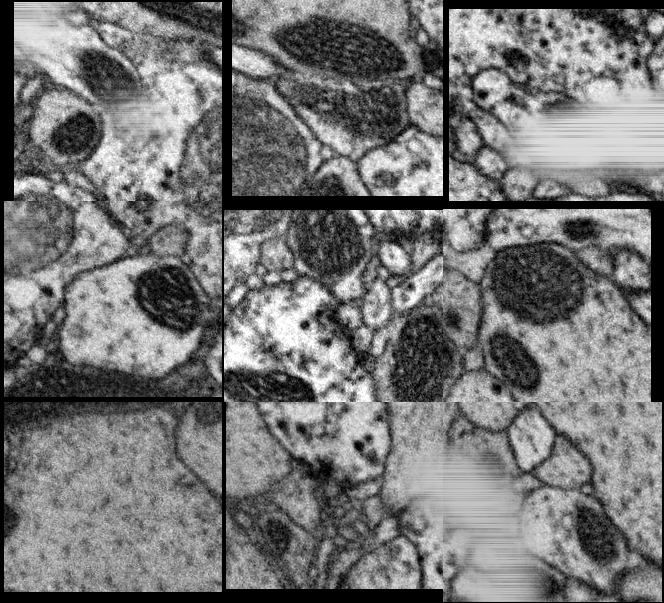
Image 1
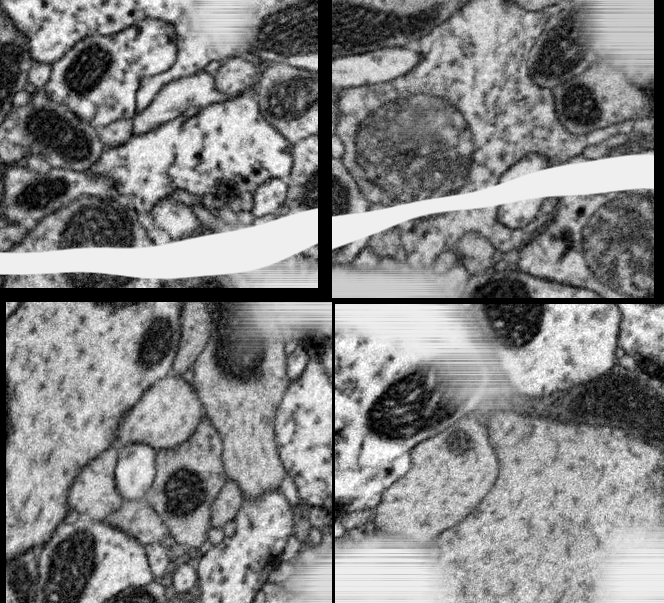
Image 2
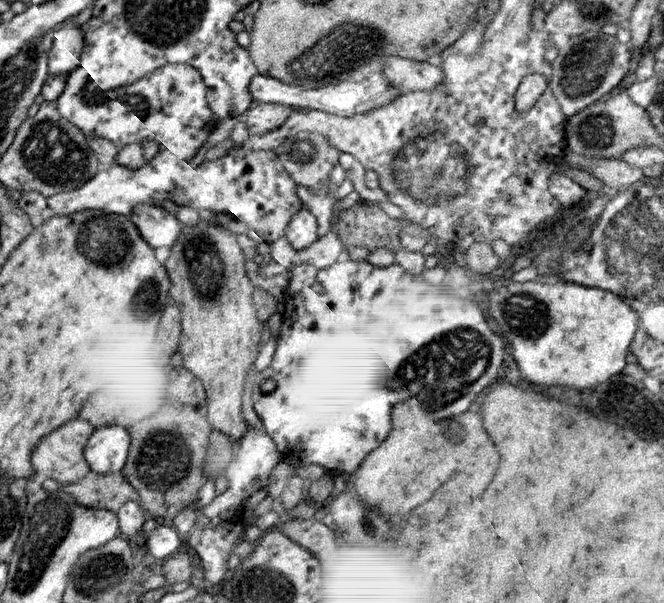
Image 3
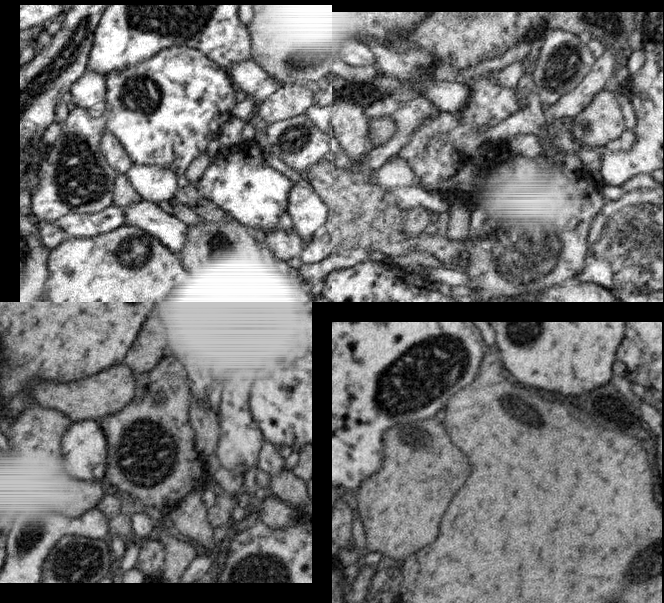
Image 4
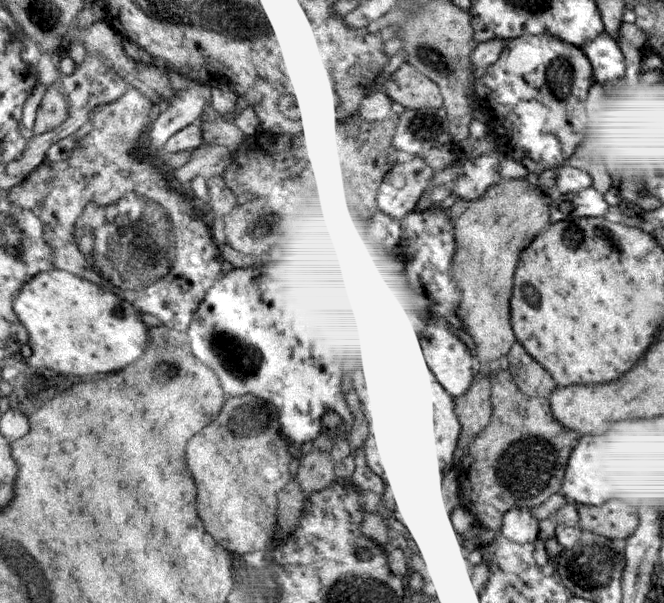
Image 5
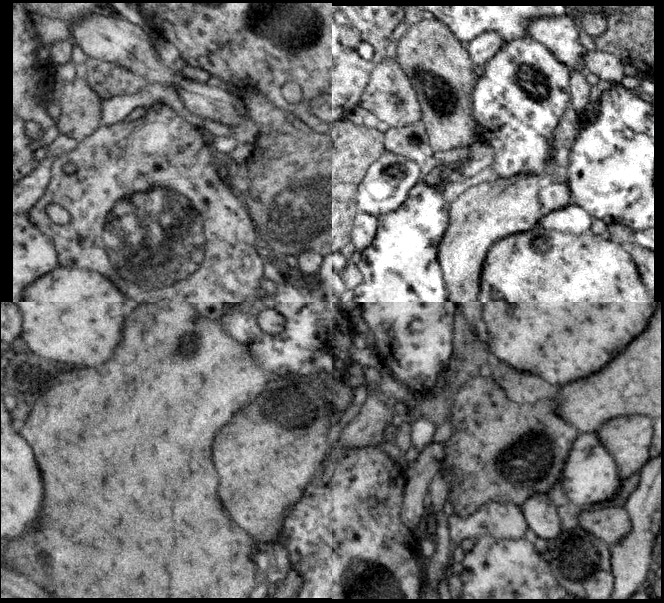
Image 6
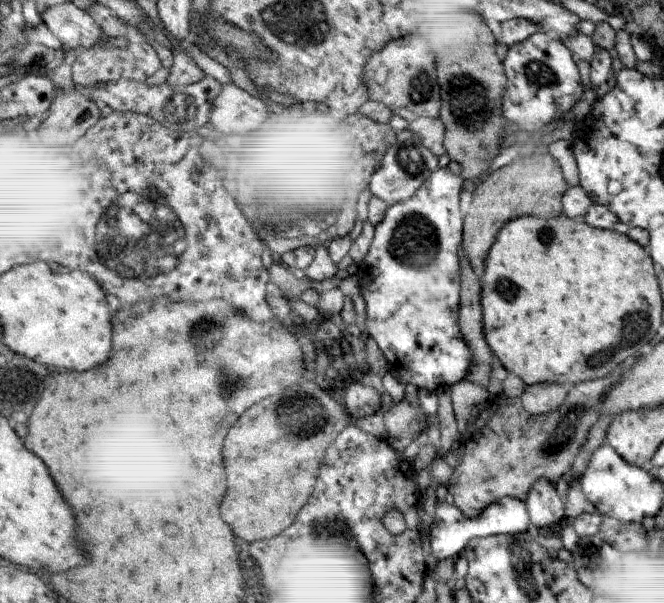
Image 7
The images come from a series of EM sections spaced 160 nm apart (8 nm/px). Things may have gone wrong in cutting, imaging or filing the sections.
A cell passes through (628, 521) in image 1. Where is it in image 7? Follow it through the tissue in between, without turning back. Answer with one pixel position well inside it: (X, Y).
(564, 303)

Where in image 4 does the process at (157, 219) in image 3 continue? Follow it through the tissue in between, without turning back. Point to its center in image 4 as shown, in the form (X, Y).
(147, 217)

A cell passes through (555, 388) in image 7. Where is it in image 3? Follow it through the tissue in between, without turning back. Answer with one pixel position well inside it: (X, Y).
(164, 344)

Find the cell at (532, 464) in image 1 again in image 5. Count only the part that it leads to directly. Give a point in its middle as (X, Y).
(592, 478)

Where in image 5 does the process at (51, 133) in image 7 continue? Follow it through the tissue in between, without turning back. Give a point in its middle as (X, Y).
(54, 113)

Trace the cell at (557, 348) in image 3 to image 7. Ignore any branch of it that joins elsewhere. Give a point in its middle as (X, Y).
(50, 313)

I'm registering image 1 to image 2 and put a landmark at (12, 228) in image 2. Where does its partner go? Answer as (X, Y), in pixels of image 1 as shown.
(621, 262)

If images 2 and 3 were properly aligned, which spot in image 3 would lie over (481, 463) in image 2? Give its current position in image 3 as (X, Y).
(488, 457)

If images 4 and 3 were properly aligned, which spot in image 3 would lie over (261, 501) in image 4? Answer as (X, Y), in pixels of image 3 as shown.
(270, 508)

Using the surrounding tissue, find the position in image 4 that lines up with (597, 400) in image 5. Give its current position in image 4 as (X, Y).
(61, 384)

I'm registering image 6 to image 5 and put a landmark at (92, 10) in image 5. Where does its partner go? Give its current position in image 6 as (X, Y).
(115, 10)

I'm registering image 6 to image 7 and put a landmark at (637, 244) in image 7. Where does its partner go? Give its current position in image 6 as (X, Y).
(626, 250)

